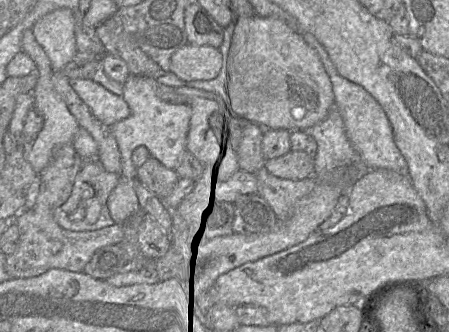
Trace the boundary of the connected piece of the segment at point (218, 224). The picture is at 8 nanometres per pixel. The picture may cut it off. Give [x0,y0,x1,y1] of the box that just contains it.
[203,199,237,239]

